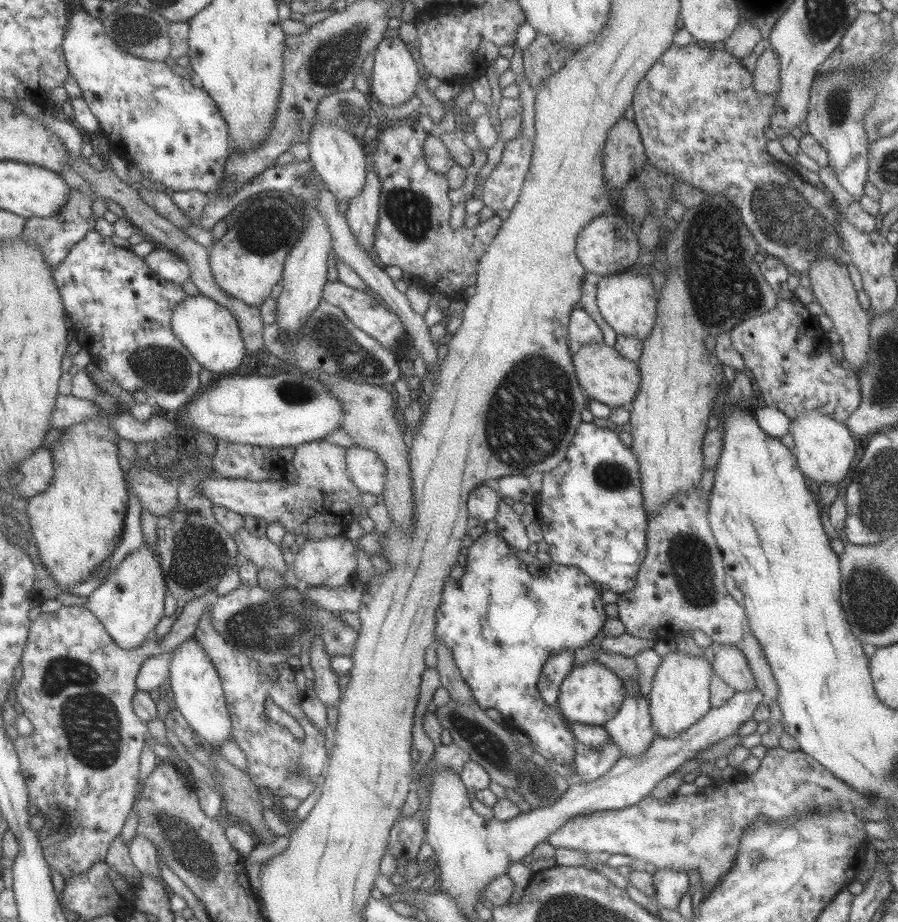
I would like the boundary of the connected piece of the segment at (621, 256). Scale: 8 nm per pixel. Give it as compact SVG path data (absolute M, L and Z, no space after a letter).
M601 214L592 218L577 234L575 254L585 272L609 277L617 271L631 268L639 256L637 233L629 226L629 220L623 215Z

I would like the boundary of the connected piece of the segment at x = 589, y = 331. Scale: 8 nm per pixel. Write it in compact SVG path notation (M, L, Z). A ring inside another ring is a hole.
M575 308L569 314L569 325L567 325L567 342L570 346L571 352L581 345L589 343L601 343L603 340L603 333L601 329L595 324L593 319L585 313L582 309Z

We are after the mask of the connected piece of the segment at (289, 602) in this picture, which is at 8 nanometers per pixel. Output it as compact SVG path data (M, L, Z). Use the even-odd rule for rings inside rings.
M240 584L236 589L225 595L217 596L217 600L210 605L209 620L213 630L217 631L224 638L228 647L247 646L251 650L265 650L273 654L281 654L281 658L288 658L291 655L299 656L300 650L308 652L310 644L315 637L321 637L324 644L325 652L330 657L351 656L358 632L353 630L349 625L341 623L337 615L327 612L322 608L317 608L314 604L306 604L302 600L300 587L290 587L286 585L280 592L269 592L263 590L258 585L249 588Z

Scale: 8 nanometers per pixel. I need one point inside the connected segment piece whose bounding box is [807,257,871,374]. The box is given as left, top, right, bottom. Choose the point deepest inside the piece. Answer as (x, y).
(831, 287)

